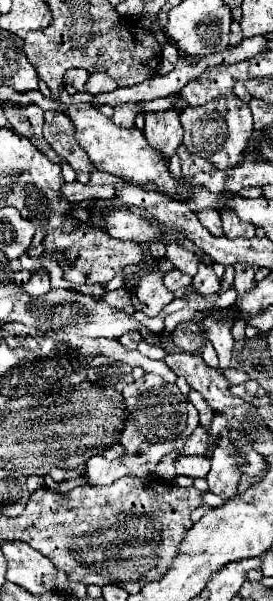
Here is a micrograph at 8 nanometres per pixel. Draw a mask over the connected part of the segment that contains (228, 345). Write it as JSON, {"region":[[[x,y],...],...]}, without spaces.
{"region":[[[214,316],[204,318],[204,332],[206,332],[206,338],[214,344],[218,352],[220,368],[230,368],[230,354],[234,346],[232,324],[234,324],[234,318],[230,320],[214,320]]]}

